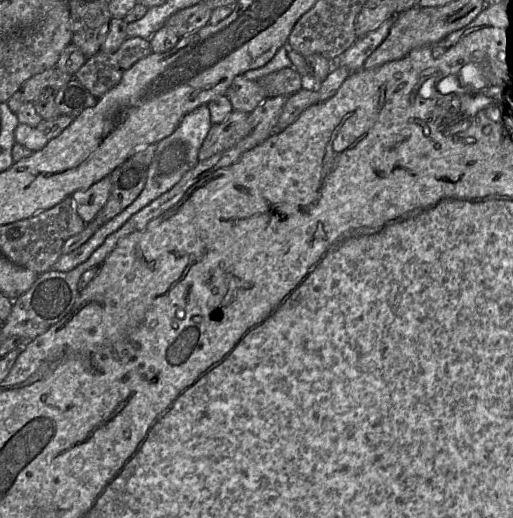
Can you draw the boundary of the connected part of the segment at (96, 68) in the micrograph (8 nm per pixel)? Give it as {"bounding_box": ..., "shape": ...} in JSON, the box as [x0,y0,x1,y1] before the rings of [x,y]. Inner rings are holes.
{"bounding_box":[74,37,151,99],"shape":[[[128,37],[116,52],[101,50],[88,58],[74,78],[99,99],[120,82],[124,71],[151,53],[149,40]]]}

